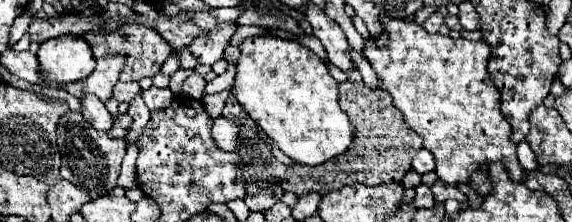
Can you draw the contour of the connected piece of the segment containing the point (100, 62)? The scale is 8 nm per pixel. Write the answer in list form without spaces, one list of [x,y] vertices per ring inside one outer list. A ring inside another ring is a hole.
[[[116,52],[106,54],[104,58],[96,60],[96,70],[80,82],[72,82],[64,86],[66,92],[70,92],[76,98],[82,98],[84,94],[96,94],[102,102],[106,102],[112,96],[112,88],[118,82],[118,74],[124,68],[124,58]]]

